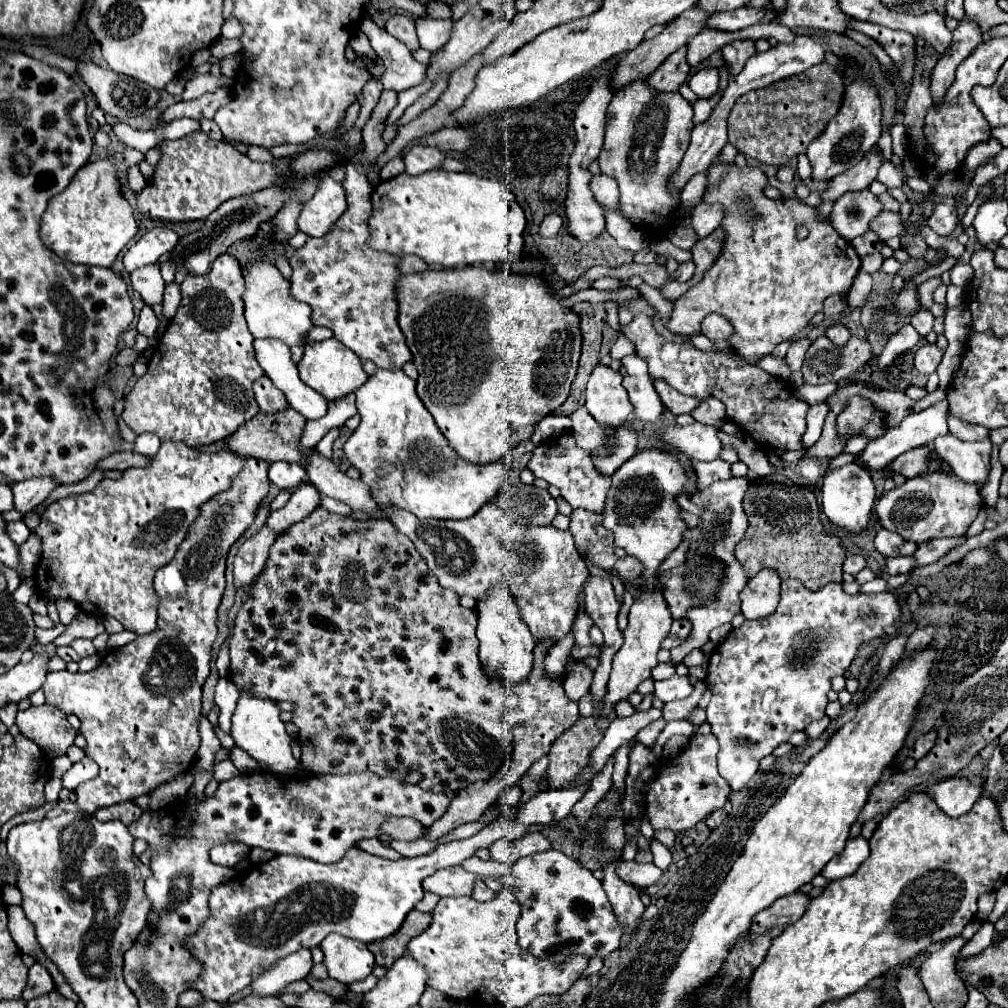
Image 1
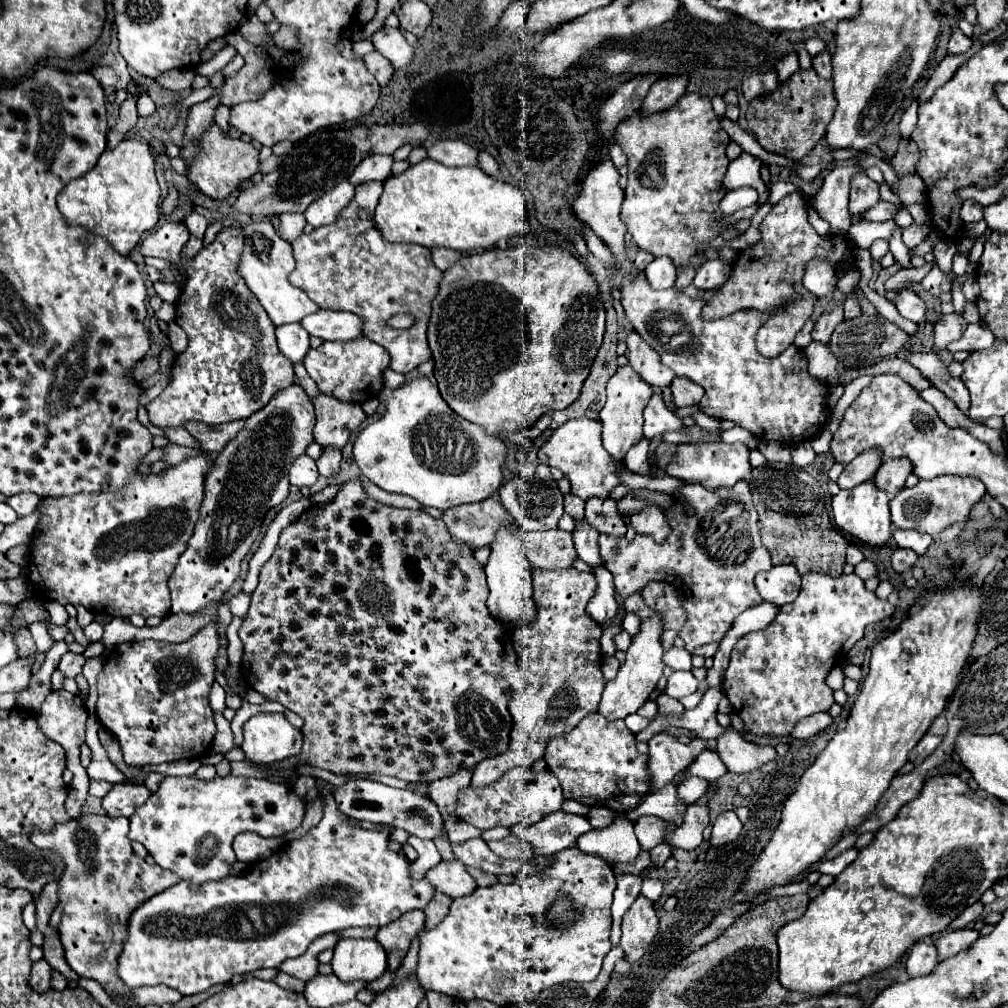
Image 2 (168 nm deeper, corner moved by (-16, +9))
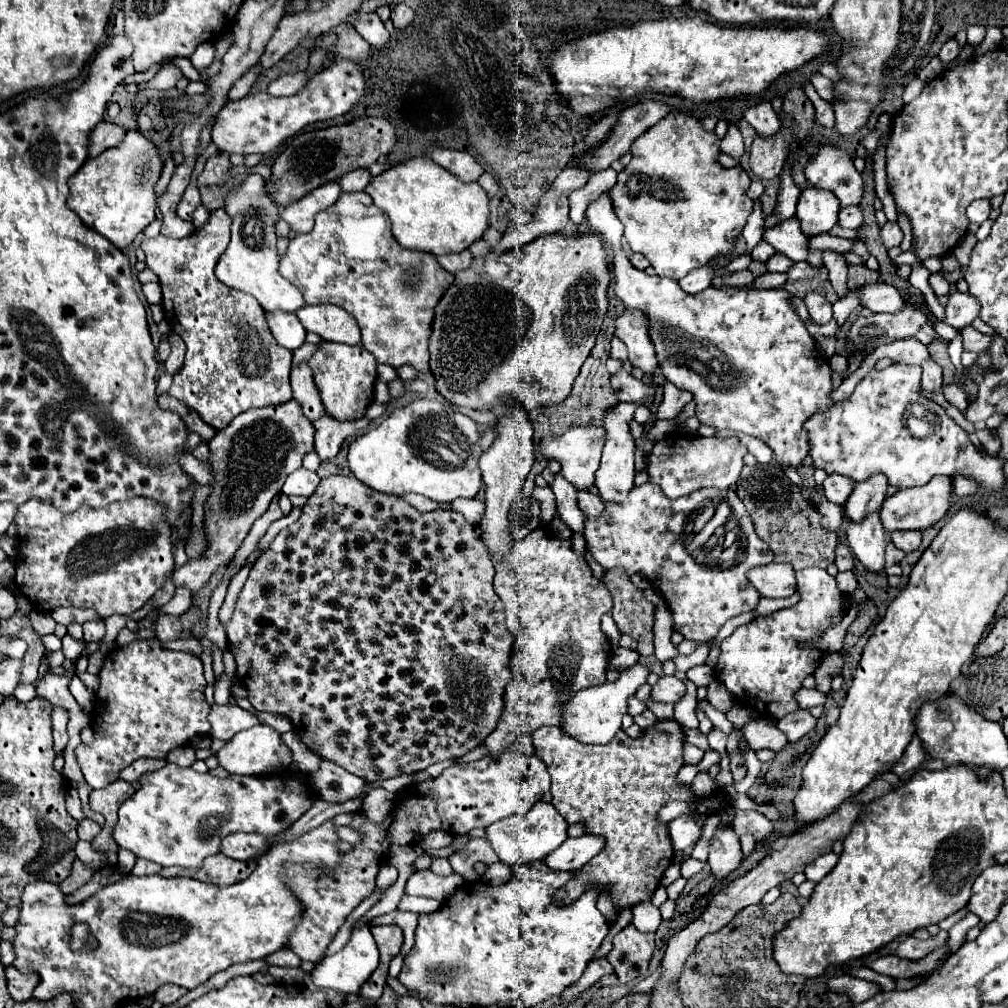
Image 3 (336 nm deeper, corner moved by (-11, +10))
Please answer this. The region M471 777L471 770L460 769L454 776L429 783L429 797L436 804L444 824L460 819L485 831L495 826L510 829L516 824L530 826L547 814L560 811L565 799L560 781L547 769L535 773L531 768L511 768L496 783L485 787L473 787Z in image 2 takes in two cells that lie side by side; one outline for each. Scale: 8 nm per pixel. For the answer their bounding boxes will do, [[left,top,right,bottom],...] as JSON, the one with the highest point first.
[[457,768,564,830],[429,769,472,823]]

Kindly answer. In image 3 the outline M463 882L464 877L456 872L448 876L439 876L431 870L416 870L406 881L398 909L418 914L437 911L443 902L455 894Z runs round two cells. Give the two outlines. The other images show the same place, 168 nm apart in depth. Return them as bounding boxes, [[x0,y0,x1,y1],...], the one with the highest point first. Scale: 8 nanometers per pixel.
[[404,870,465,903],[398,894,442,914]]

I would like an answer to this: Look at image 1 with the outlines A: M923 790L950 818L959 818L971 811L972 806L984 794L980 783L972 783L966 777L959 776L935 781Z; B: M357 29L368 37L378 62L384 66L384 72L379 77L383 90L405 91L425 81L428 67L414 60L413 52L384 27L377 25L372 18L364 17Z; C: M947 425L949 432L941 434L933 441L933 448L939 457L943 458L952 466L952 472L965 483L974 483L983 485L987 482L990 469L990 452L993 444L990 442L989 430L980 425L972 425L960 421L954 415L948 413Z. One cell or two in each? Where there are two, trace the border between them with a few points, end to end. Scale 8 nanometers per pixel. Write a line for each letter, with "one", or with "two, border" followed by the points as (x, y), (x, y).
A: one
B: one
C: two, border (948, 432), (968, 441), (988, 438)

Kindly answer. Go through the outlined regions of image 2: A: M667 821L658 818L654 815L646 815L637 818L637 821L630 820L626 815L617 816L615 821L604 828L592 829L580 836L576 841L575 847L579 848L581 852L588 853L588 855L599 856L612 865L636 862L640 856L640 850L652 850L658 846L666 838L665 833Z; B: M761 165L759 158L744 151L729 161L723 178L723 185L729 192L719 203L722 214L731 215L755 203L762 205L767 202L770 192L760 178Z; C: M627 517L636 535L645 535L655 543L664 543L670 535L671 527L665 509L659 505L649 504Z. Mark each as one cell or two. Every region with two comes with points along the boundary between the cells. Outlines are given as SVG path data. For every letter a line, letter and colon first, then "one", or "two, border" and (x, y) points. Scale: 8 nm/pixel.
A: two, border (635, 821), (634, 832), (642, 849)
B: two, border (729, 190), (743, 185), (751, 185), (758, 194), (757, 202)
C: one

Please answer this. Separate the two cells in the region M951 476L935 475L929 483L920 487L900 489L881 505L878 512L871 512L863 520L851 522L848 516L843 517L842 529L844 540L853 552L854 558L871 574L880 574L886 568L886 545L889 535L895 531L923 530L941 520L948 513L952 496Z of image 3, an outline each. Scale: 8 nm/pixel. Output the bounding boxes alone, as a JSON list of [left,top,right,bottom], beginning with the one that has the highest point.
[[879,475,952,535],[843,512,889,574]]

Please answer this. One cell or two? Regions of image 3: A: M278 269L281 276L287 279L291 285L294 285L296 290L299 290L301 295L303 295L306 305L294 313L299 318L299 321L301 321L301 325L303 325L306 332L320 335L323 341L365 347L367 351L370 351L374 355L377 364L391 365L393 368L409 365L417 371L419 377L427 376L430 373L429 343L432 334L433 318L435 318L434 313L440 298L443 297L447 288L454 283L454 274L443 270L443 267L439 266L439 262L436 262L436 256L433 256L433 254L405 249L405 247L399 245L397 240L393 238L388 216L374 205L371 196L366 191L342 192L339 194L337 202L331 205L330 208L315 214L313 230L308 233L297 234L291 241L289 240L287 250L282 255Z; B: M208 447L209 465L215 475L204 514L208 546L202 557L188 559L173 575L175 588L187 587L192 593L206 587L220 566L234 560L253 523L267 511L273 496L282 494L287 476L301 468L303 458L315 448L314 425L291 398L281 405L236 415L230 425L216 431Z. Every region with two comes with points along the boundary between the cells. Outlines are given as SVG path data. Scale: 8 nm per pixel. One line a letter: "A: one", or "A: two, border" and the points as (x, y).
A: two, border (306, 304), (329, 303), (346, 310), (358, 327), (362, 345)
B: one

